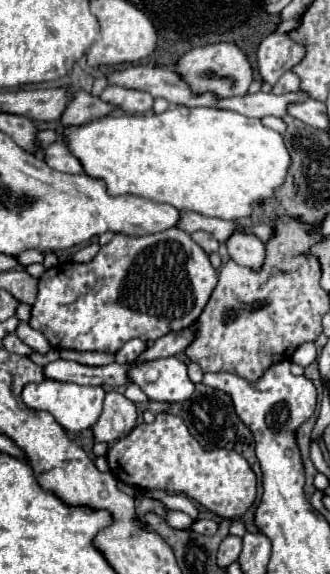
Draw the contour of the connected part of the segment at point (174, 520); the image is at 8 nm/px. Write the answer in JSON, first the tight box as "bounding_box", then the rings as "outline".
{"bounding_box":[166,509,192,529],"outline":[[[166,509],[166,521],[170,527],[176,527],[176,529],[190,529],[192,525],[192,519],[186,513],[172,511],[172,509]]]}

